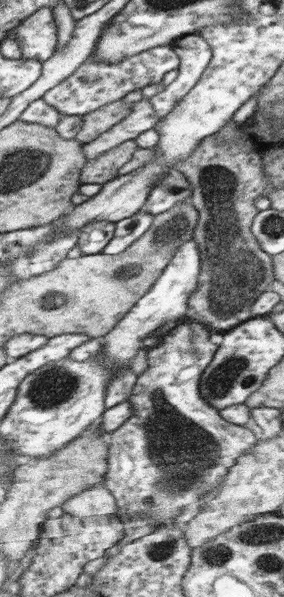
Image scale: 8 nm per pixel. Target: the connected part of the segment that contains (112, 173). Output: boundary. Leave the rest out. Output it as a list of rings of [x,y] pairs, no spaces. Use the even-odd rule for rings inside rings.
[[[124,141],[118,147],[102,153],[100,157],[96,157],[84,167],[80,175],[80,183],[82,185],[90,185],[90,183],[104,185],[108,181],[114,181],[118,177],[118,169],[130,163],[134,151],[136,151],[136,145],[132,141]]]

